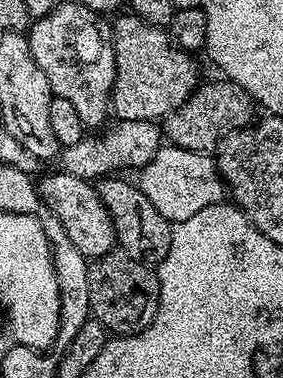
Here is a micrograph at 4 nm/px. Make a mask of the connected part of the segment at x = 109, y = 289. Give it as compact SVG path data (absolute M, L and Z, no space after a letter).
M123 252L95 259L88 267L91 317L116 336L137 334L154 320L160 303L160 279L144 263Z

